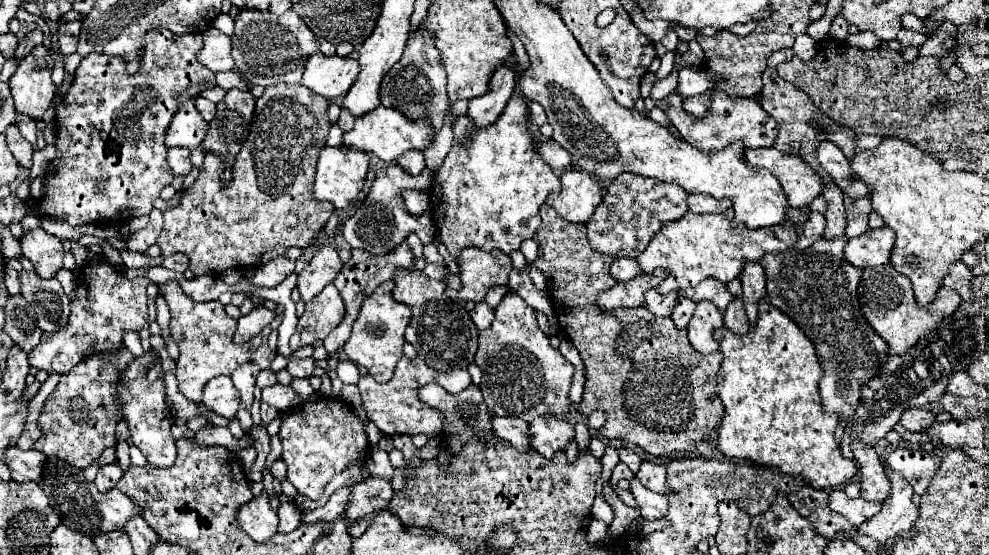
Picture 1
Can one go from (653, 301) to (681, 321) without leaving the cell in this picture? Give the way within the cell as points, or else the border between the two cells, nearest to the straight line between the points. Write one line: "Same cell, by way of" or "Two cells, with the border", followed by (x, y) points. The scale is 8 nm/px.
Two cells, with the border (670, 317), (672, 315), (673, 309), (675, 308), (675, 305), (677, 304), (678, 296)

